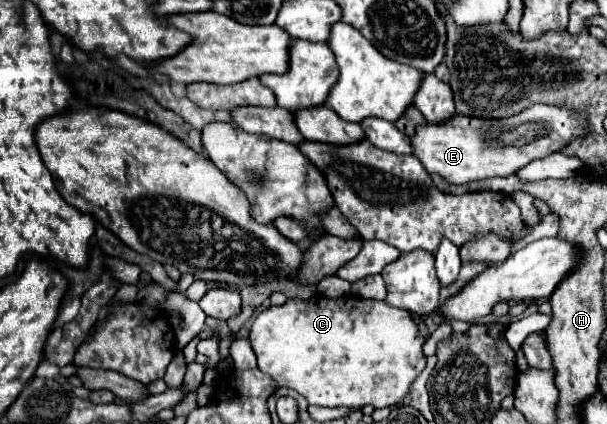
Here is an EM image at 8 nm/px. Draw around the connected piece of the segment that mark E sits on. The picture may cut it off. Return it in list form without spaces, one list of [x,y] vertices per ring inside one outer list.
[[[536,104],[516,116],[502,120],[454,114],[438,124],[426,122],[416,126],[414,136],[410,136],[410,146],[412,154],[422,162],[428,174],[438,174],[450,184],[466,184],[492,176],[510,176],[528,162],[544,158],[584,134],[584,116],[578,116],[566,108]]]

